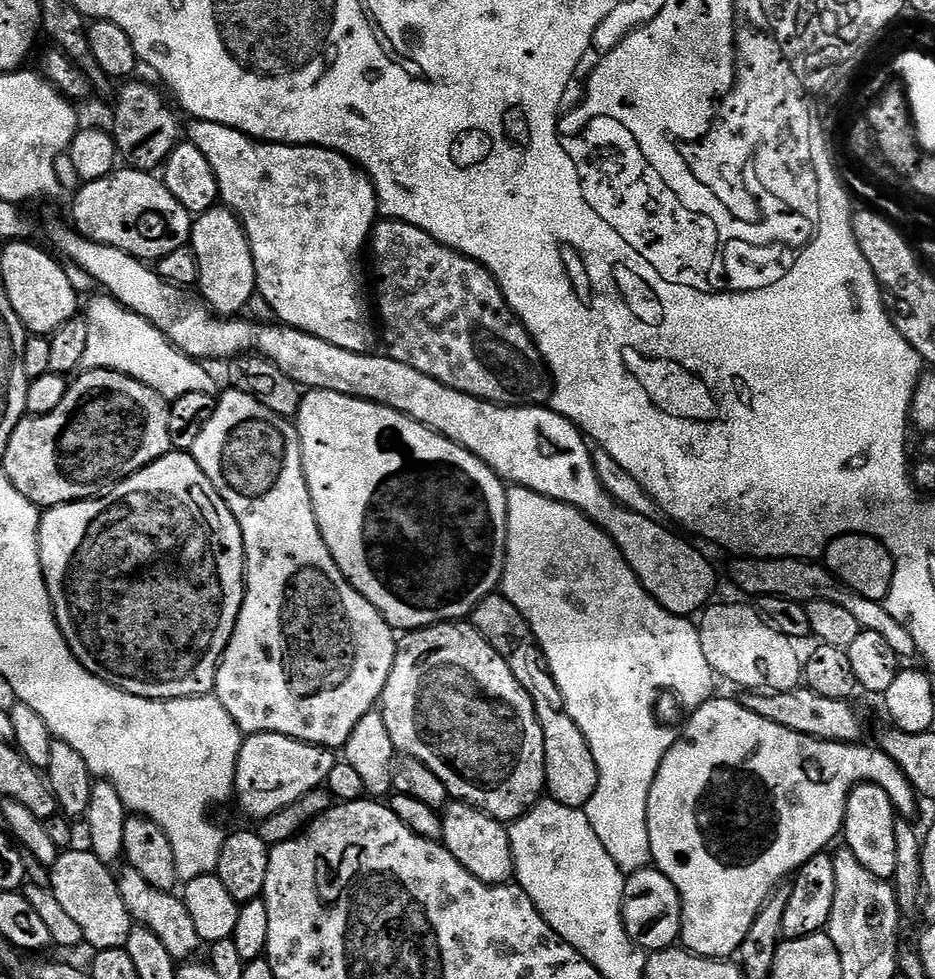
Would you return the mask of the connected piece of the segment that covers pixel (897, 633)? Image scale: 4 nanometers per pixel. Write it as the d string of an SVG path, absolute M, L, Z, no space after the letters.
M786 557L784 560L770 560L767 558L736 558L732 564L732 580L748 596L759 598L762 596L781 596L790 598L790 602L808 605L812 600L838 602L845 610L850 610L852 617L860 623L863 630L874 630L874 634L882 634L886 642L894 649L894 654L901 658L917 655L914 642L906 626L902 626L888 612L887 607L879 600L862 598L853 588L847 588L836 575L828 571L823 563L815 559L795 560Z

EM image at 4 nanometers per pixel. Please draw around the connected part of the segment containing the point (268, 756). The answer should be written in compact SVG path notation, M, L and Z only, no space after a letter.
M253 732L243 737L236 763L234 800L256 822L265 820L278 810L298 802L315 788L323 788L330 778L330 770L338 760L329 749L308 744L277 732Z

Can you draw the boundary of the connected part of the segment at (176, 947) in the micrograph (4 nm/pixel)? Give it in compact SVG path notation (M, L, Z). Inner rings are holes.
M124 866L116 876L118 894L122 894L122 902L126 902L126 910L133 921L141 928L148 928L166 946L166 951L178 962L188 962L199 948L202 941L194 921L190 919L190 910L186 910L183 899L172 892L158 890L158 886L150 886L138 870Z

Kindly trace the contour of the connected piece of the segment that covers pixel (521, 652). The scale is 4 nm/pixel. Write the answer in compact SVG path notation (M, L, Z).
M493 594L478 601L476 609L472 611L470 623L484 635L490 646L494 646L494 650L498 650L498 654L502 654L506 666L510 666L510 674L518 678L522 690L530 694L530 702L534 702L546 750L547 795L562 806L583 809L596 793L600 777L598 766L582 730L578 730L574 718L570 718L570 714L564 709L564 699L554 682L548 660L534 630L526 622L518 606L514 606L514 602L510 602L502 594Z

